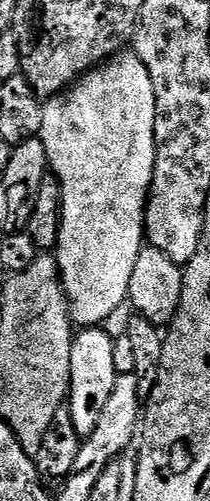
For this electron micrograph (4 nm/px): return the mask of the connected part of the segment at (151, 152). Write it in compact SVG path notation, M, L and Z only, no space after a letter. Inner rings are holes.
M118 56L110 60L104 68L98 67L88 74L84 79L77 82L64 94L63 99L49 99L44 102L41 114L43 123L39 140L47 151L49 168L52 176L57 176L61 184L60 202L60 233L55 248L57 268L61 278L61 285L65 289L65 297L69 300L69 316L73 318L73 324L77 327L101 327L106 324L105 320L120 307L128 302L129 288L131 287L132 275L135 274L135 267L143 246L147 241L147 210L143 208L142 201L149 196L153 188L155 174L158 172L157 163L157 111L159 115L159 85L149 73L148 67L140 61L137 56Z

